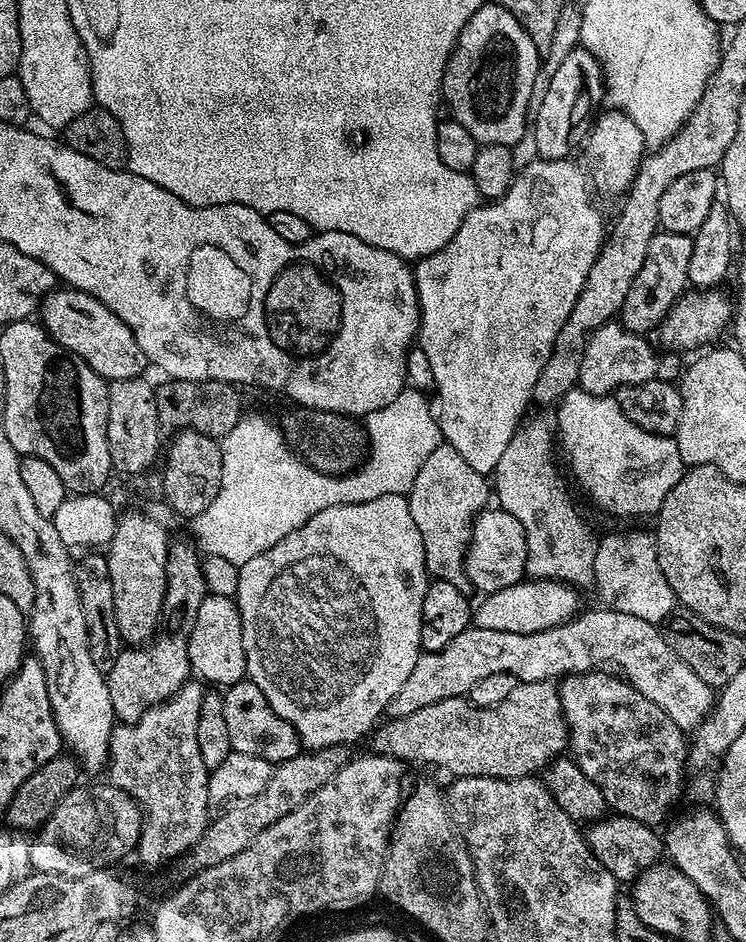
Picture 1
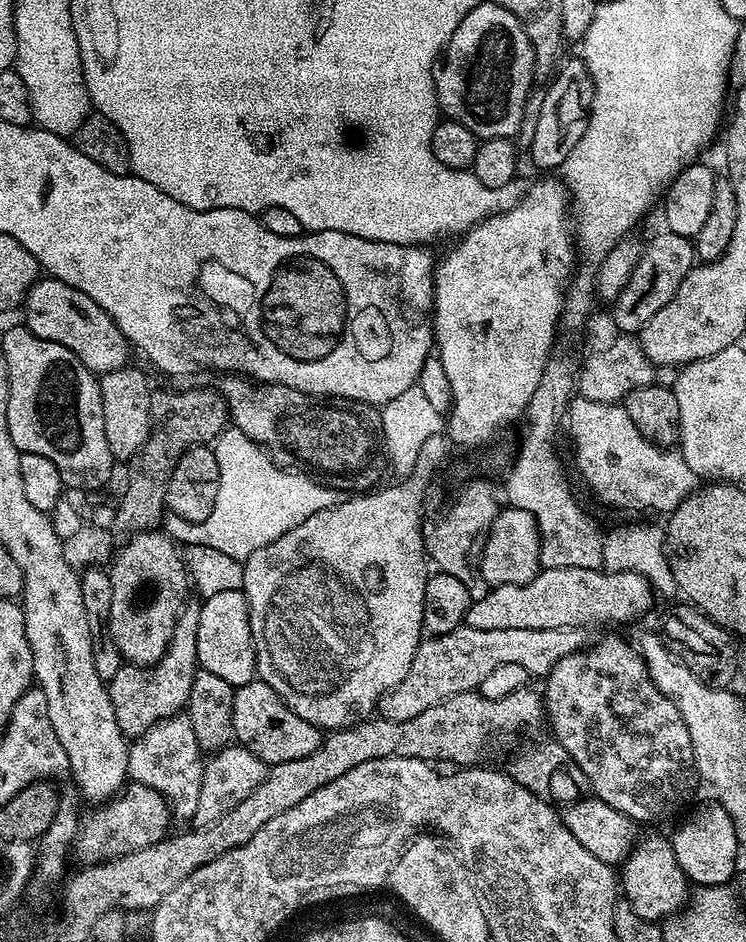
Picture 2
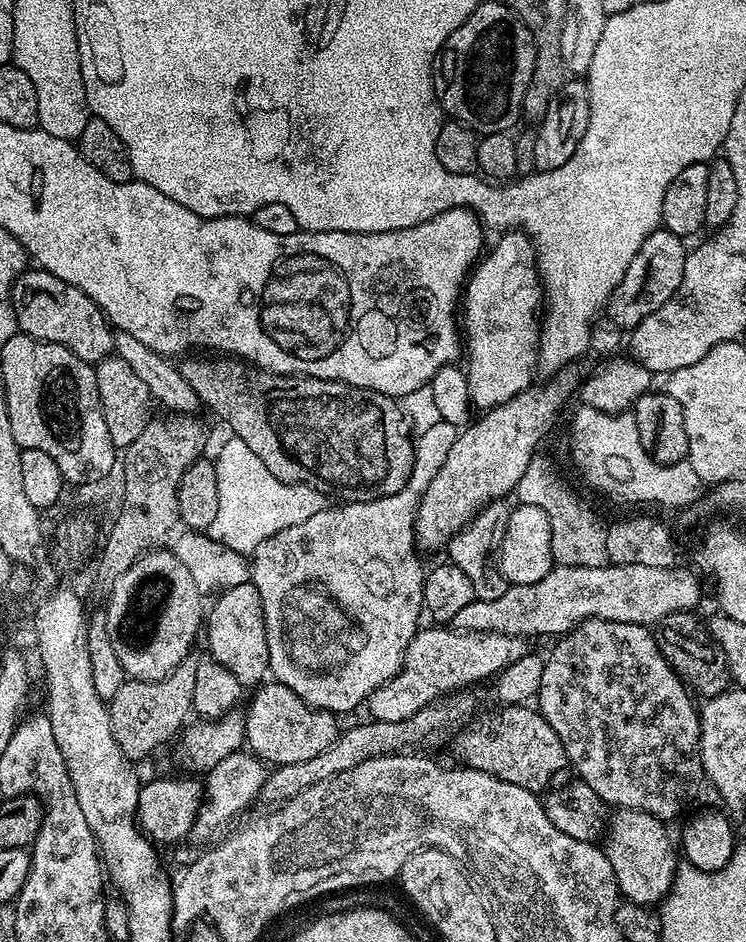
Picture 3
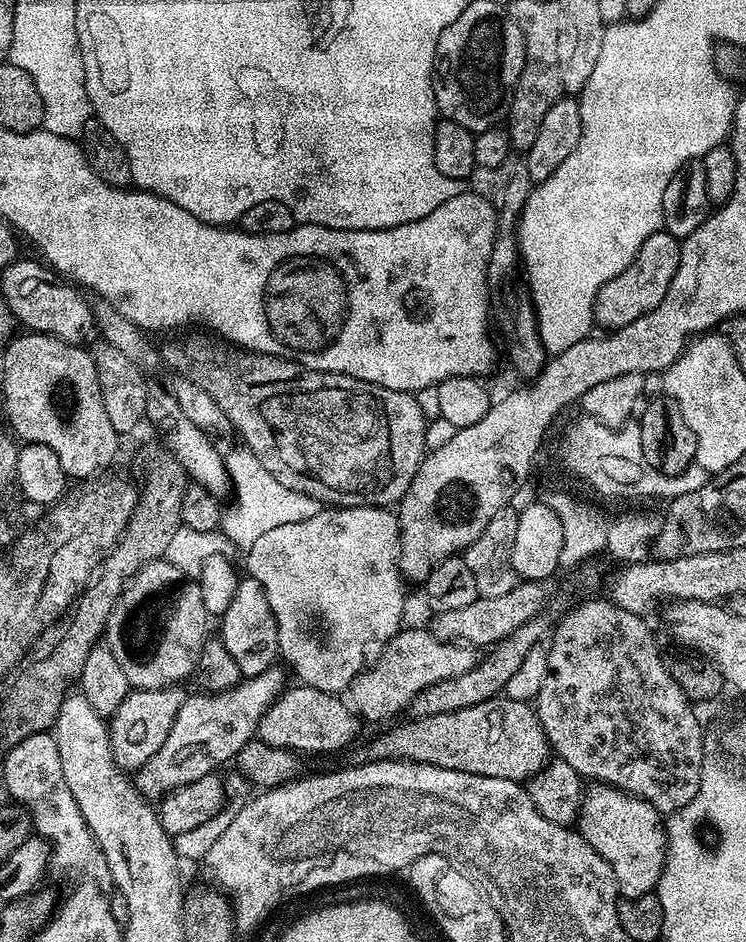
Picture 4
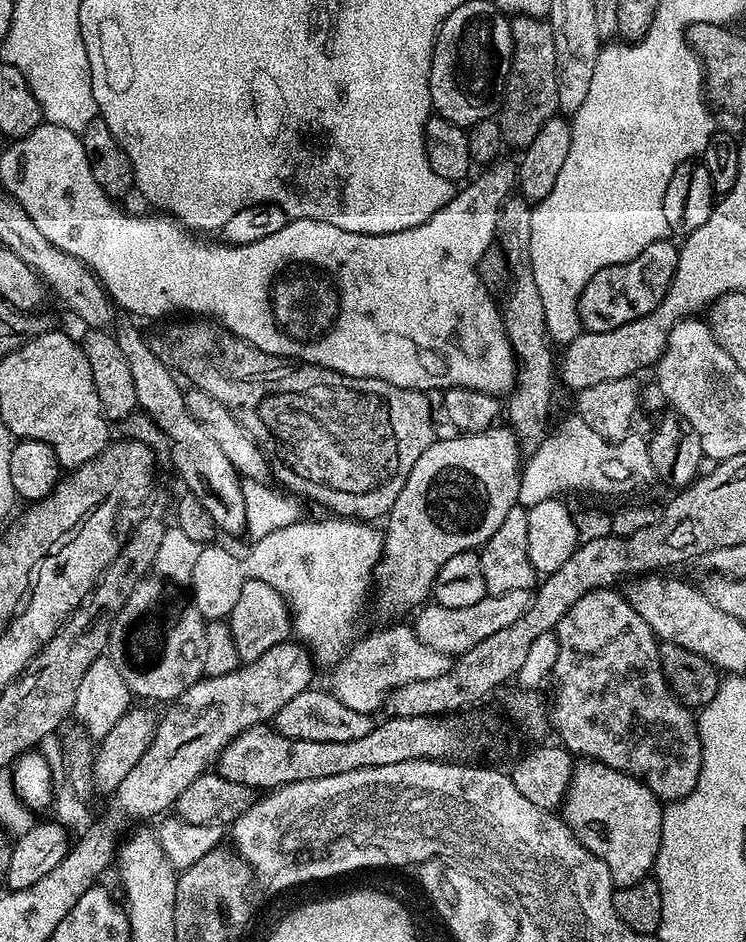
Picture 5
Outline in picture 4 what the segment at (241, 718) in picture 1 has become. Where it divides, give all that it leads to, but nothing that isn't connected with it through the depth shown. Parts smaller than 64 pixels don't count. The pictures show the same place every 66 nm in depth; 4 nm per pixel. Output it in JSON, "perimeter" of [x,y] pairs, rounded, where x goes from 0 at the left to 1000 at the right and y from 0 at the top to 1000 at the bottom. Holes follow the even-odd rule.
{"perimeter":[[[382,729],[375,740],[359,751],[357,758],[349,766],[346,785],[351,789],[361,790],[369,794],[387,794],[390,798],[398,800],[409,800],[408,798],[450,798],[454,794],[461,793],[465,795],[473,789],[471,786],[481,779],[483,772],[485,772],[479,757],[462,744],[461,748],[456,744],[457,740],[454,738],[432,735],[425,730],[395,729]]]}

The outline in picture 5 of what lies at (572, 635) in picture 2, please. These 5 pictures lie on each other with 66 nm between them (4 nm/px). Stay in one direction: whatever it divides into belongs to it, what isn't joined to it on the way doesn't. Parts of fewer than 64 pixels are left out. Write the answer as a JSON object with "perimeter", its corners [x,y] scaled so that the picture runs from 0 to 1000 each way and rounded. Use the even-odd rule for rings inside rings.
{"perimeter":[[[531,660],[527,667],[515,667],[511,671],[499,671],[495,675],[484,674],[444,710],[445,727],[442,734],[469,749],[469,754],[504,758],[516,751],[520,736],[529,730],[544,728],[550,724],[566,724],[571,720],[587,720],[603,708],[603,699],[587,690],[576,690],[571,682],[558,676],[556,670],[542,660]]]}

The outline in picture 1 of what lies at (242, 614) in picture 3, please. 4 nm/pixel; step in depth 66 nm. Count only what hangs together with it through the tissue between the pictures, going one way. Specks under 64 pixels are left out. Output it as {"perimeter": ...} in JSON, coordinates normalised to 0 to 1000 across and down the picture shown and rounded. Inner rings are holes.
{"perimeter":[[[280,631],[271,643],[265,643],[260,669],[255,669],[252,693],[259,714],[280,727],[304,728],[331,719],[330,686],[324,686],[324,656],[312,634]]]}

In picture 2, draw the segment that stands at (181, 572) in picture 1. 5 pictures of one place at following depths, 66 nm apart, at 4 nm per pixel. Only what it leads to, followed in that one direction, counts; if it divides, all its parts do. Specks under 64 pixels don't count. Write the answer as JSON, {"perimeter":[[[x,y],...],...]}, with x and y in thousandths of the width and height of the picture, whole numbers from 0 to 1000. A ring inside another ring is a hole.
{"perimeter":[[[248,644],[236,657],[233,673],[228,677],[228,686],[223,694],[210,705],[162,704],[158,715],[143,723],[147,745],[153,749],[153,762],[158,762],[158,771],[168,782],[181,783],[196,775],[205,773],[213,764],[245,757],[252,749],[255,728],[260,728],[260,720],[265,712],[263,704],[263,687],[265,686],[265,652],[267,644]]]}

